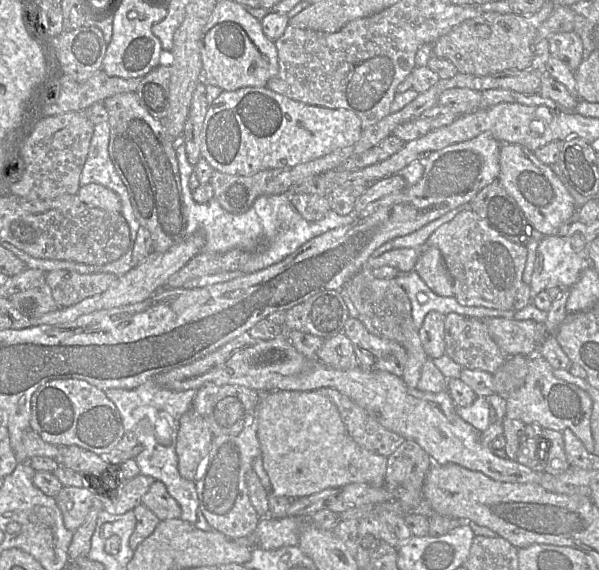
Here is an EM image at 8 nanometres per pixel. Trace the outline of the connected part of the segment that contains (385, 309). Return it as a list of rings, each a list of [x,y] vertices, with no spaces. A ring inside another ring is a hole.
[[[362,269],[355,274],[345,288],[366,329],[373,335],[399,343],[405,349],[407,360],[401,378],[407,386],[416,388],[422,366],[429,358],[423,349],[419,331],[414,326],[411,302],[405,290],[395,279],[376,278],[369,269]]]

